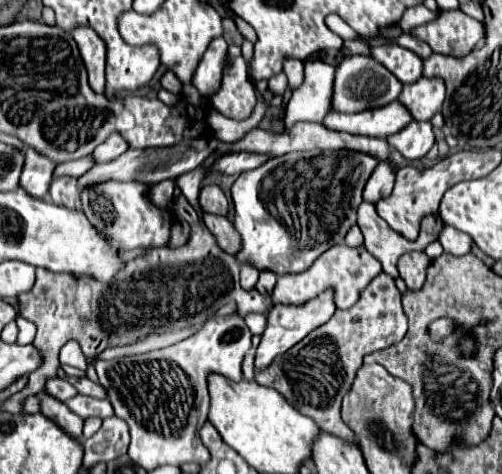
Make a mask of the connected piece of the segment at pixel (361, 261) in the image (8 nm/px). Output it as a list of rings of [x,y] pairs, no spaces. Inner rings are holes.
[[[341,242],[341,244],[331,246],[331,250],[323,252],[305,272],[281,274],[273,288],[271,300],[273,300],[273,304],[301,306],[303,302],[309,302],[309,298],[315,298],[325,290],[333,290],[337,310],[349,310],[359,300],[359,294],[367,288],[367,284],[381,272],[383,272],[383,268],[377,262],[377,258],[371,256],[363,246],[351,248],[345,242]]]

